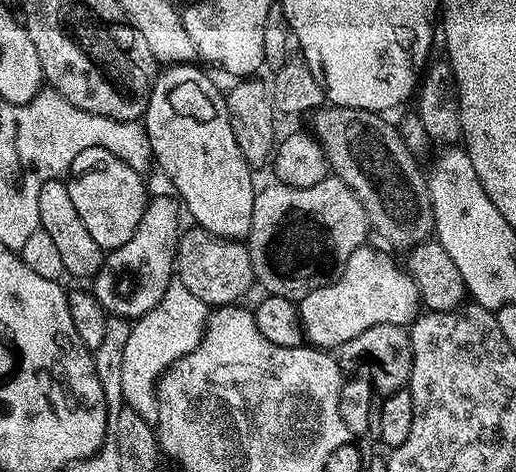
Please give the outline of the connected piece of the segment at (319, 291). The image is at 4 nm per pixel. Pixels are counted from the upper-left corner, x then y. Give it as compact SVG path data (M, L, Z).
M361 246L350 254L350 258L340 269L340 275L331 282L321 283L319 286L301 296L298 301L300 326L304 329L304 339L311 347L321 350L339 350L346 342L350 342L362 330L370 330L370 326L379 324L411 325L421 311L420 291L407 271L402 270L384 252L376 248Z

